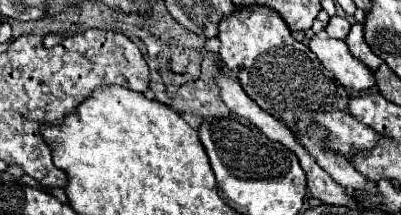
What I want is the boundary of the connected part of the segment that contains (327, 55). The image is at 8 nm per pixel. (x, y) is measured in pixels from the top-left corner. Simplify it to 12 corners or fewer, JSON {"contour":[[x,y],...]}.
{"contour":[[326,31],[308,47],[342,85],[366,91],[374,73],[350,55],[344,41]]}

